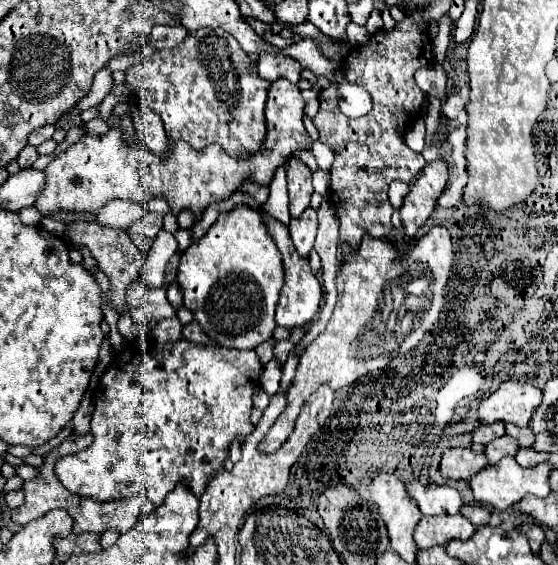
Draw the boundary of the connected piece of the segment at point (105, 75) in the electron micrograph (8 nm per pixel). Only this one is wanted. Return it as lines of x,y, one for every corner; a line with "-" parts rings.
104,68
96,74
90,92
76,104
76,108
78,110
88,110
92,106
98,106
104,100
104,96
110,92
110,88
112,88
112,72

